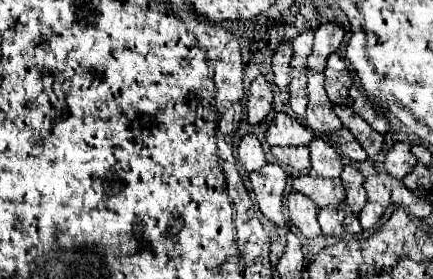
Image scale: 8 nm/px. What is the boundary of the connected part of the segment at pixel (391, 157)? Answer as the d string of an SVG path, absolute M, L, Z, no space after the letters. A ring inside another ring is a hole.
M395 143L395 147L389 149L385 157L385 169L395 179L403 179L411 171L413 165L417 165L417 157L411 153L409 143Z

